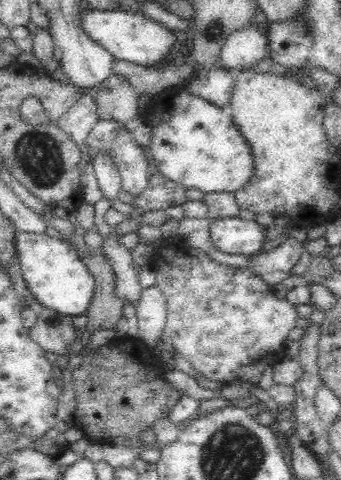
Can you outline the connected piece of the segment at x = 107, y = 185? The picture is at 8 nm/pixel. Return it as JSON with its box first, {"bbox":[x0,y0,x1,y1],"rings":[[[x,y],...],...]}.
{"bbox":[91,154,122,206],"rings":[[[94,154],[91,161],[98,188],[101,190],[103,198],[109,200],[113,206],[114,202],[119,202],[119,192],[122,189],[119,171],[109,155]]]}

